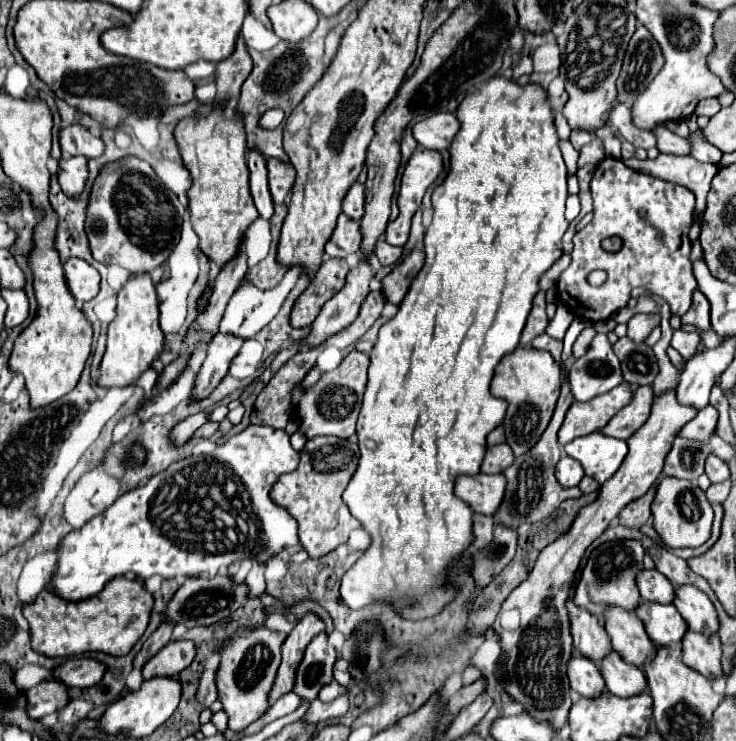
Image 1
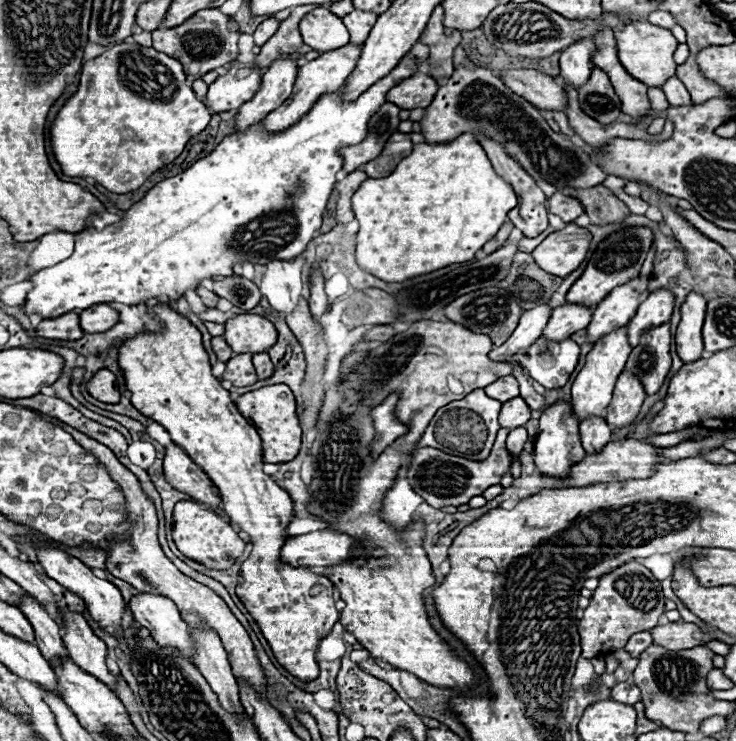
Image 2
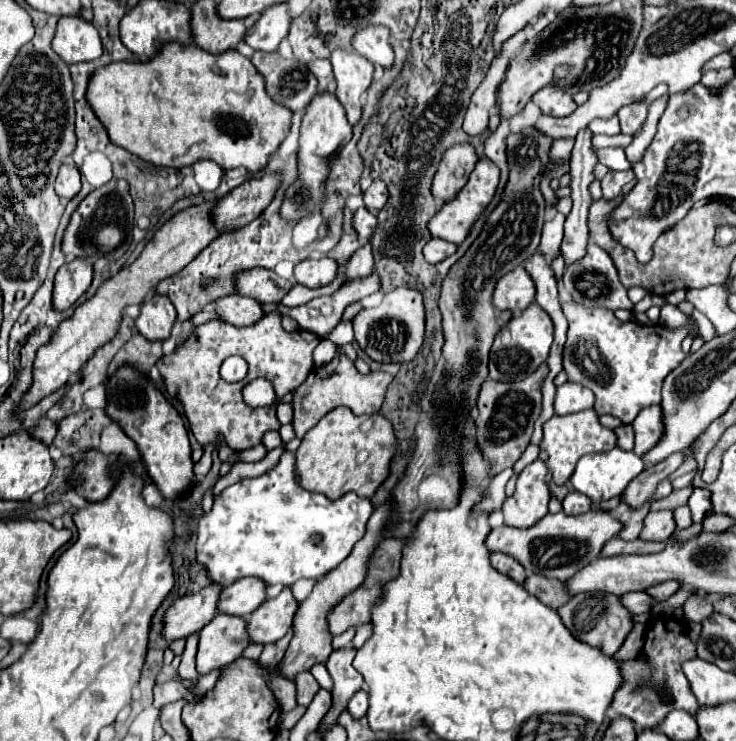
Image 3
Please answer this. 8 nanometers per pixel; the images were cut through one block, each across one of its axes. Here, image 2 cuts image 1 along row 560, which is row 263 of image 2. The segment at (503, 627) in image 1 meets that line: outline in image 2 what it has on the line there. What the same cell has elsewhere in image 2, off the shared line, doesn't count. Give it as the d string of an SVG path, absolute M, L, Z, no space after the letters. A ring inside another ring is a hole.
M568 224L564 230L550 234L540 246L536 246L532 258L548 274L564 278L582 264L590 238L592 234L586 228Z

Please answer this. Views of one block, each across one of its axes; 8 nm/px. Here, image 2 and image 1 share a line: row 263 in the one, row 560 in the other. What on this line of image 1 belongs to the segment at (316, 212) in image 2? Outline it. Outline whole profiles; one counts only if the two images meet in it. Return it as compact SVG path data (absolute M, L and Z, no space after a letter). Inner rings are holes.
M250 424L240 434L218 444L210 456L190 456L174 462L164 472L152 476L146 486L120 496L102 514L88 520L80 530L72 530L62 540L58 570L52 580L54 592L66 600L90 598L92 594L98 594L108 580L126 574L134 574L136 578L150 578L154 574L162 578L216 576L236 560L250 558L252 562L266 564L282 550L300 546L298 524L284 506L278 506L270 498L270 488L278 476L292 472L298 466L298 460L300 454L290 446L284 430ZM214 458L230 470L234 478L220 480L220 476L214 474Z

